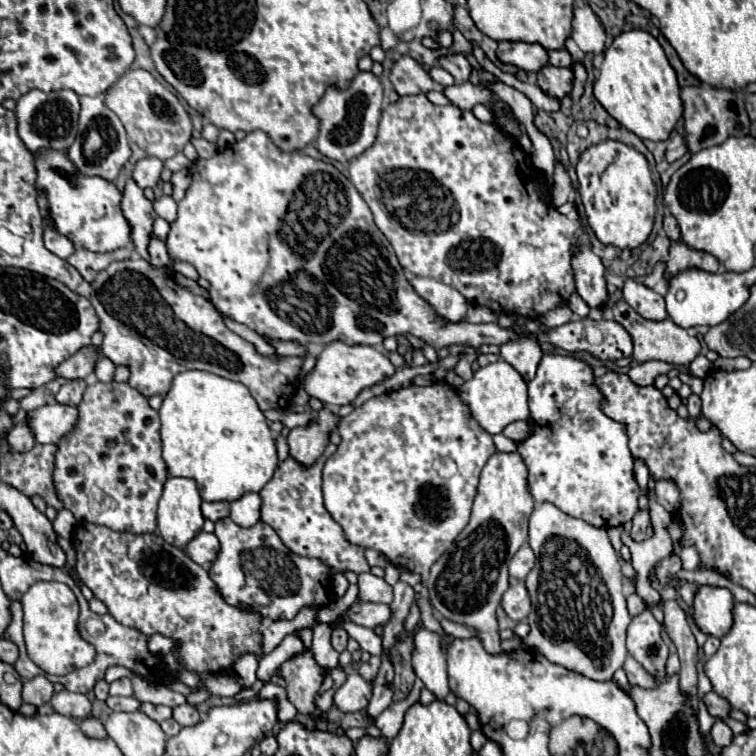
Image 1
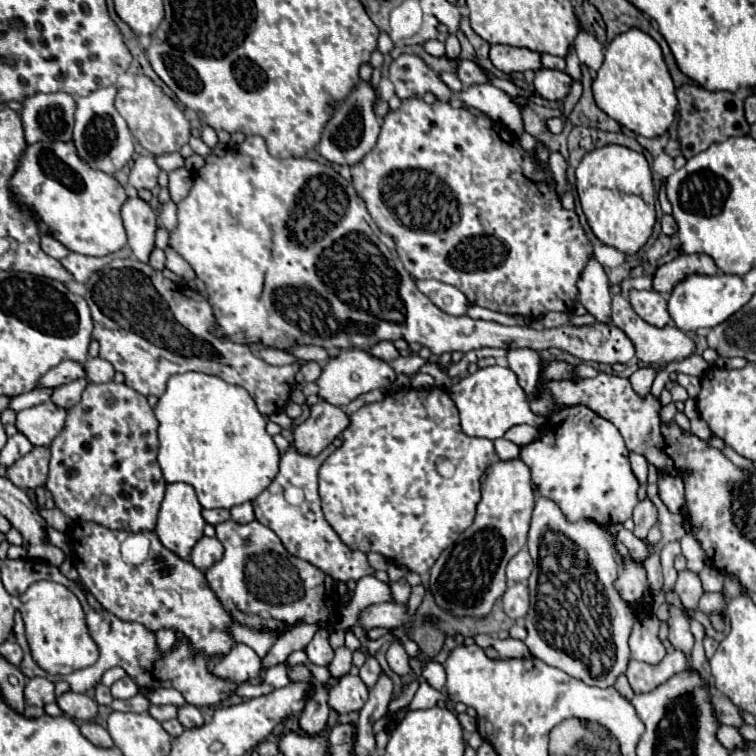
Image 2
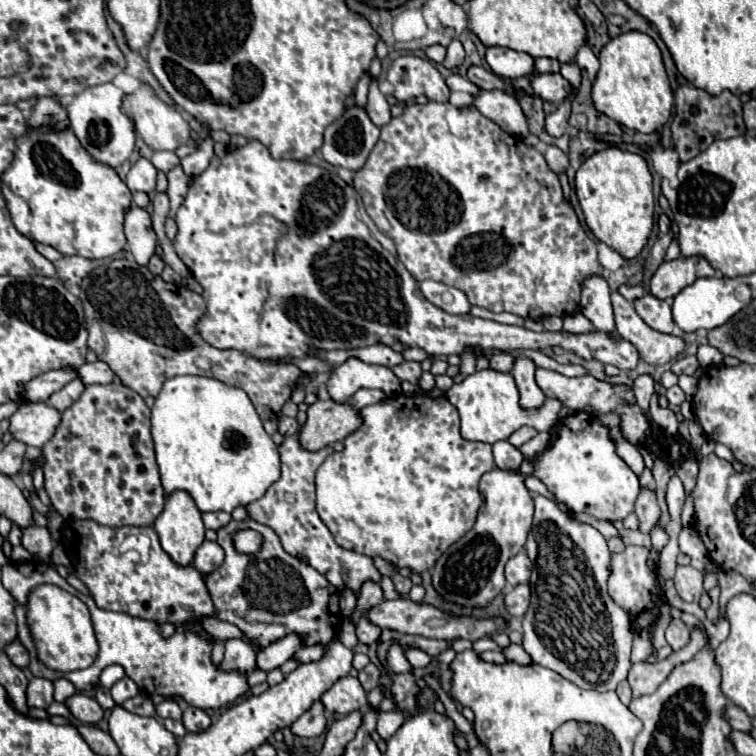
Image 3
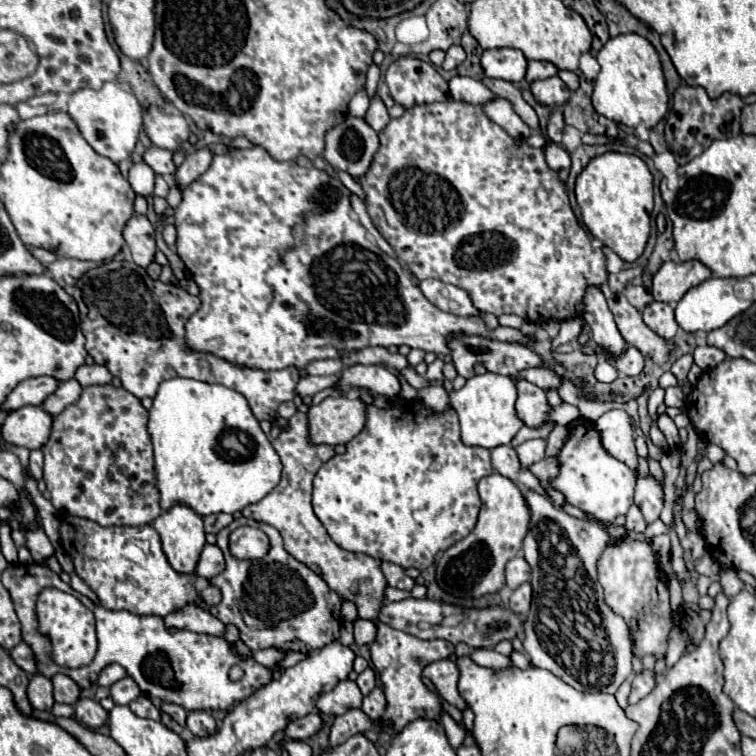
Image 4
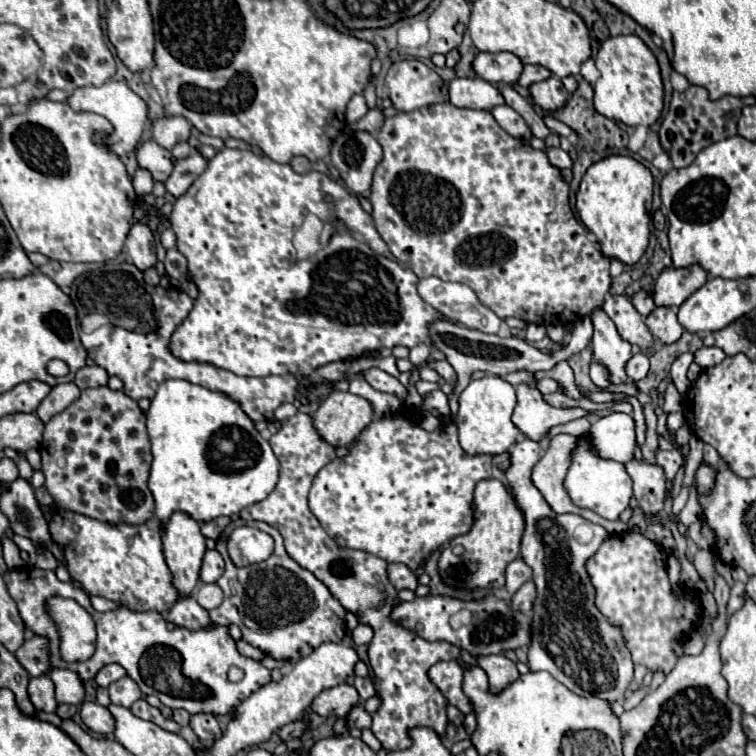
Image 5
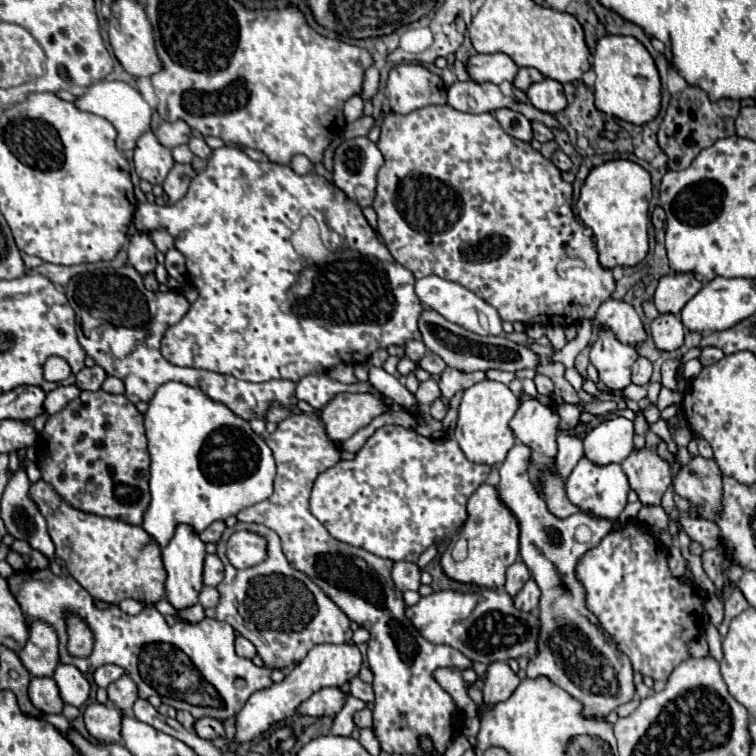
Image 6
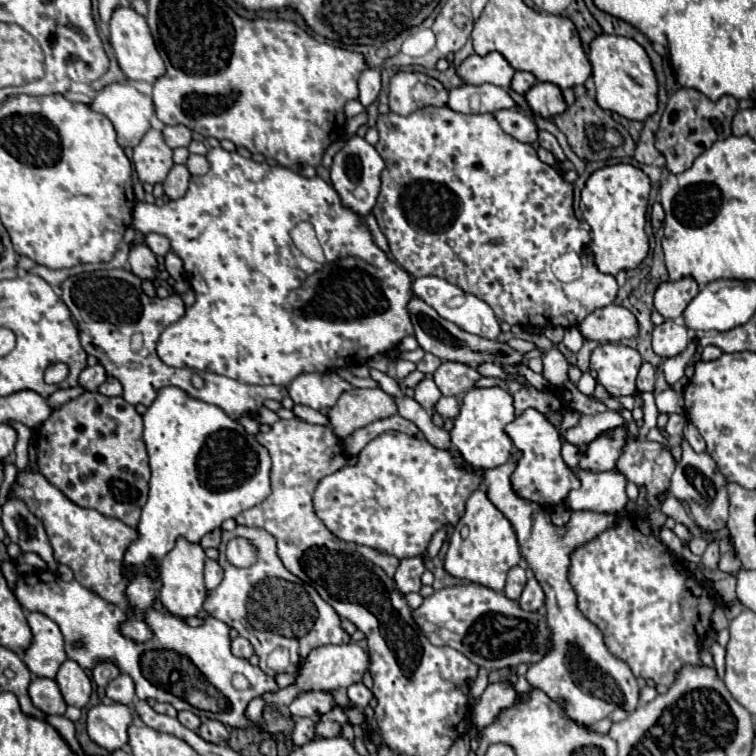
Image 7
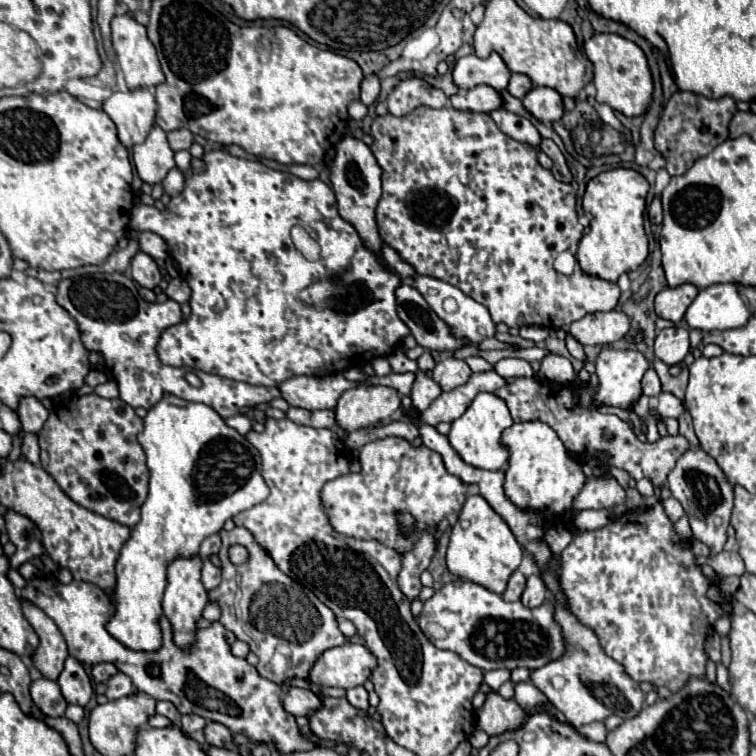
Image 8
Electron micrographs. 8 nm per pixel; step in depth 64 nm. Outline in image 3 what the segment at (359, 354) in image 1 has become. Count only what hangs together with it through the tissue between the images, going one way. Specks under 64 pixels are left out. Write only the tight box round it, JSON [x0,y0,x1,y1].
[326,356,400,404]

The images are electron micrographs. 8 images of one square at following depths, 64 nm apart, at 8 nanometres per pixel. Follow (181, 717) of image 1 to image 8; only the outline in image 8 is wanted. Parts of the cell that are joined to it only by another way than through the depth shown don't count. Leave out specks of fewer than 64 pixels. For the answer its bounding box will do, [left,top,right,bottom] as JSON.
[204,722,232,748]

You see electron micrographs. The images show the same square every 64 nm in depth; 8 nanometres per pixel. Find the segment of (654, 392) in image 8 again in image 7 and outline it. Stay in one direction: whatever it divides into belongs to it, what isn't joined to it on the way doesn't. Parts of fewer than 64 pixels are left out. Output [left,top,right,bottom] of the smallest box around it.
[636,362,656,392]

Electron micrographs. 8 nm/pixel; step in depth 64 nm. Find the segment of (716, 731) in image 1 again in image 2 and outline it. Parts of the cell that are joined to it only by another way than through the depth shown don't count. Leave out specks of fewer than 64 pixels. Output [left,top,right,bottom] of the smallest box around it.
[716,724,744,750]

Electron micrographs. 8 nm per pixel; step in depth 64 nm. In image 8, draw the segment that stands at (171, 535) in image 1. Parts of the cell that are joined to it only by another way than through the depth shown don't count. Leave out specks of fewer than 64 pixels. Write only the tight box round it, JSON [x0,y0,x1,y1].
[162,554,208,648]

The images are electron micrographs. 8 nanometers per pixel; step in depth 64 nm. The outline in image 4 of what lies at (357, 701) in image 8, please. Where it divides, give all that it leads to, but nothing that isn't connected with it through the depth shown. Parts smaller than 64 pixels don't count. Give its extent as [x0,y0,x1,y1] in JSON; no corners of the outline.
[356,668,376,694]

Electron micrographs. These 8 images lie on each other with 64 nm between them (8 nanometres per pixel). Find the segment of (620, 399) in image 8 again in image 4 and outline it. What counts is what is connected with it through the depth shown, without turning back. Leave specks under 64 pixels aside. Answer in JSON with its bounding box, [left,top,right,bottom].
[584,286,626,356]

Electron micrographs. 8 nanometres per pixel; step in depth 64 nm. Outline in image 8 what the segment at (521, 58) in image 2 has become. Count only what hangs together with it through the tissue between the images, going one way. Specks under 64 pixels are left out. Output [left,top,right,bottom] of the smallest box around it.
[452,52,512,90]

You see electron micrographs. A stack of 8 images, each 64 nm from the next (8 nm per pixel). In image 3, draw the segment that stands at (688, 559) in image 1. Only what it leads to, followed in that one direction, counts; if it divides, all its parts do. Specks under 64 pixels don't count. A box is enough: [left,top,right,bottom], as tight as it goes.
[680,528,708,570]

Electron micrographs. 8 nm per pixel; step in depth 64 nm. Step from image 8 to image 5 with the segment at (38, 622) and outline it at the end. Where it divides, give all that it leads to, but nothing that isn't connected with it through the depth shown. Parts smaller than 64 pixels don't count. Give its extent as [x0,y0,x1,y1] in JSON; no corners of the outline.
[14,638,50,676]

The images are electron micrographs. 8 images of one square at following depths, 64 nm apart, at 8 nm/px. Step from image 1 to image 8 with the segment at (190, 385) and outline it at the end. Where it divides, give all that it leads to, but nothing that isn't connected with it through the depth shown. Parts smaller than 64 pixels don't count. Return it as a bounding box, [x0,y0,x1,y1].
[108,394,270,650]

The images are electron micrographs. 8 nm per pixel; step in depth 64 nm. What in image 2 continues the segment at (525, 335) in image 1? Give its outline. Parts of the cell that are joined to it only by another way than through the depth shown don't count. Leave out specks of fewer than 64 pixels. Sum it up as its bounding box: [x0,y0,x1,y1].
[508,348,540,394]

